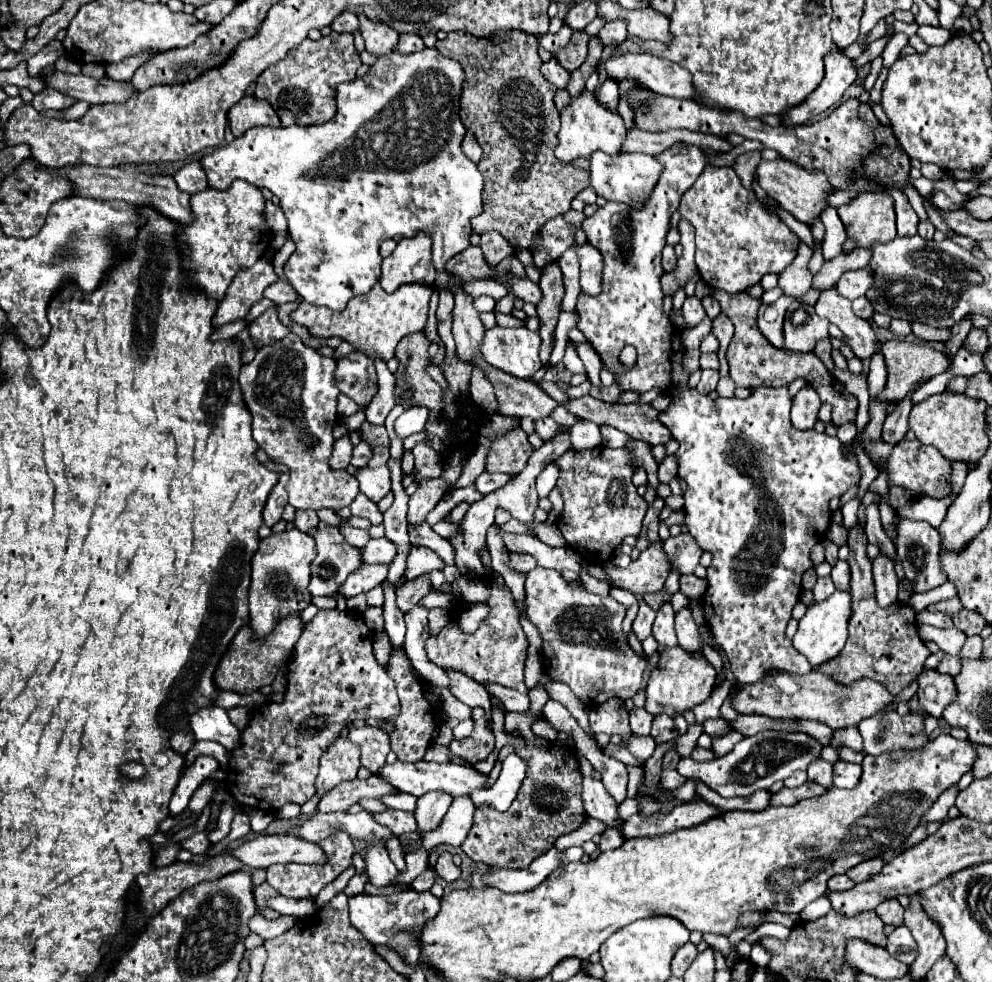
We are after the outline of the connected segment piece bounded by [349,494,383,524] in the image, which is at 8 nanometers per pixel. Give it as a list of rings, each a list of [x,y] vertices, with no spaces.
[[[359,494],[353,502],[351,502],[351,514],[353,516],[361,516],[361,518],[367,518],[371,524],[381,524],[383,522],[383,514],[379,512],[377,504],[367,500],[367,496]]]

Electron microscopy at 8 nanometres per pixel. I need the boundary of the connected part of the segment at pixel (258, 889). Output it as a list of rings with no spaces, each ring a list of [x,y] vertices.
[[[263,882],[263,884],[259,884],[259,886],[253,886],[253,896],[255,896],[257,908],[259,908],[259,910],[265,910],[265,908],[269,908],[269,906],[267,906],[267,900],[277,898],[279,892],[275,892],[275,888],[271,888],[267,882]]]

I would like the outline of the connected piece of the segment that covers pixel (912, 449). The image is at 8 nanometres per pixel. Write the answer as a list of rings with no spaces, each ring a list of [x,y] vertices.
[[[903,440],[895,444],[891,456],[889,456],[889,486],[899,484],[903,488],[909,488],[915,492],[915,496],[931,496],[931,498],[943,498],[947,494],[945,478],[951,470],[951,462],[943,458],[939,450],[933,446],[923,446],[919,440]]]

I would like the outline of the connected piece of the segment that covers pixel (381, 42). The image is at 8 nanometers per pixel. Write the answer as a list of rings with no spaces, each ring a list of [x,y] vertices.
[[[359,16],[359,22],[361,22],[361,36],[365,38],[367,52],[373,52],[375,56],[395,52],[395,44],[399,44],[399,32],[387,28],[387,24],[375,24],[367,20],[367,16]]]

